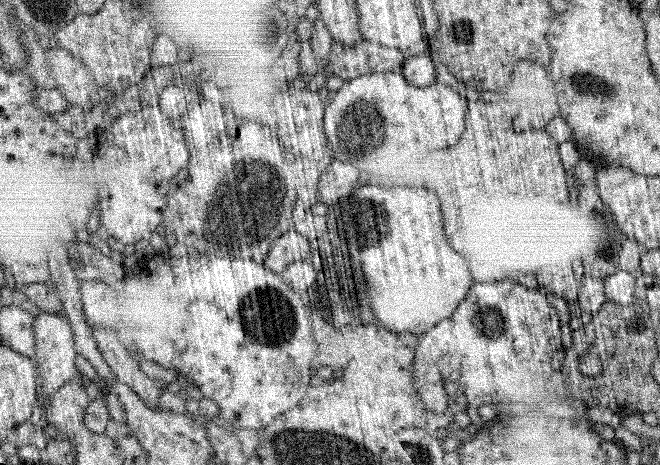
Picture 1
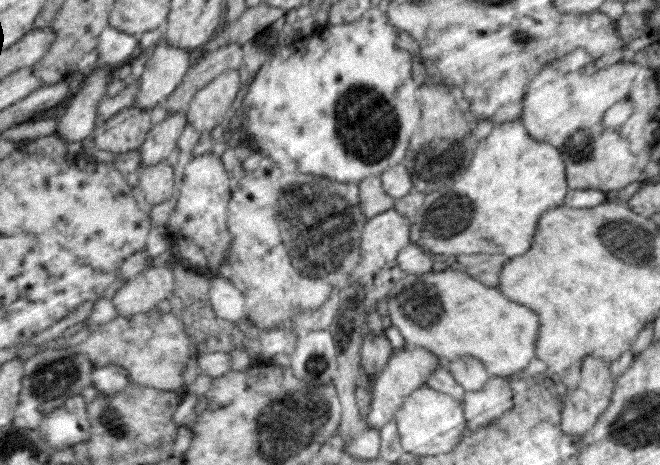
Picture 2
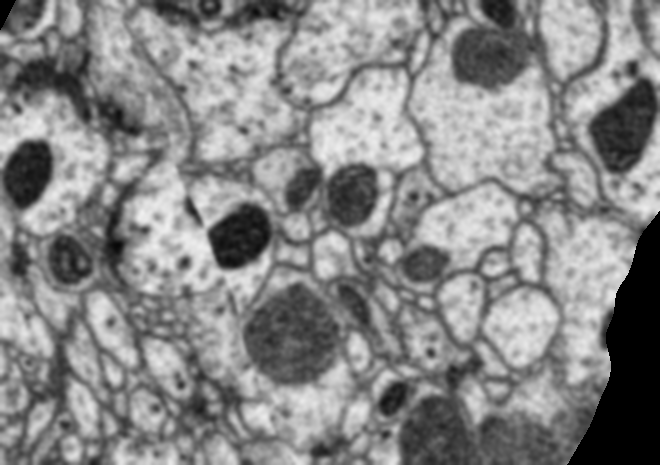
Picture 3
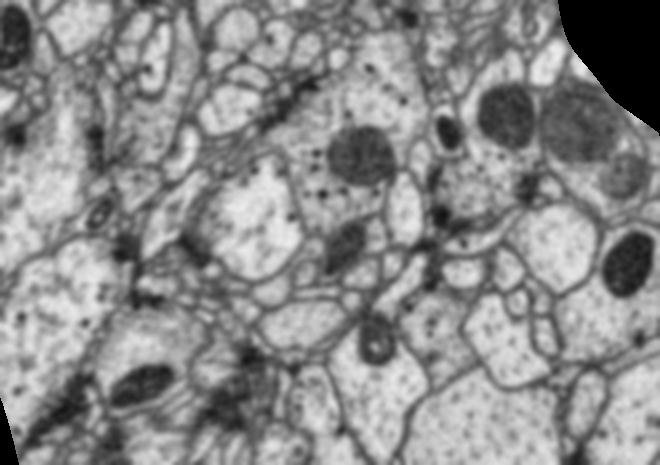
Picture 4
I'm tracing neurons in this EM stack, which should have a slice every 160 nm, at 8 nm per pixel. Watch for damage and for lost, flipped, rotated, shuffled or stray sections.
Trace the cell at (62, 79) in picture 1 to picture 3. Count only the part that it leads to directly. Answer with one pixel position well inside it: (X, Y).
(223, 457)

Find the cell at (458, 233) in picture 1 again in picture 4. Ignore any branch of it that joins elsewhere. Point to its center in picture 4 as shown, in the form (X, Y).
(485, 459)

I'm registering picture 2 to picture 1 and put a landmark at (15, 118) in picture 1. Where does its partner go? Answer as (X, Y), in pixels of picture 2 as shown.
(69, 253)

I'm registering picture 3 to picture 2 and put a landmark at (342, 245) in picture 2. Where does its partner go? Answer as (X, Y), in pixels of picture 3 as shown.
(315, 320)

